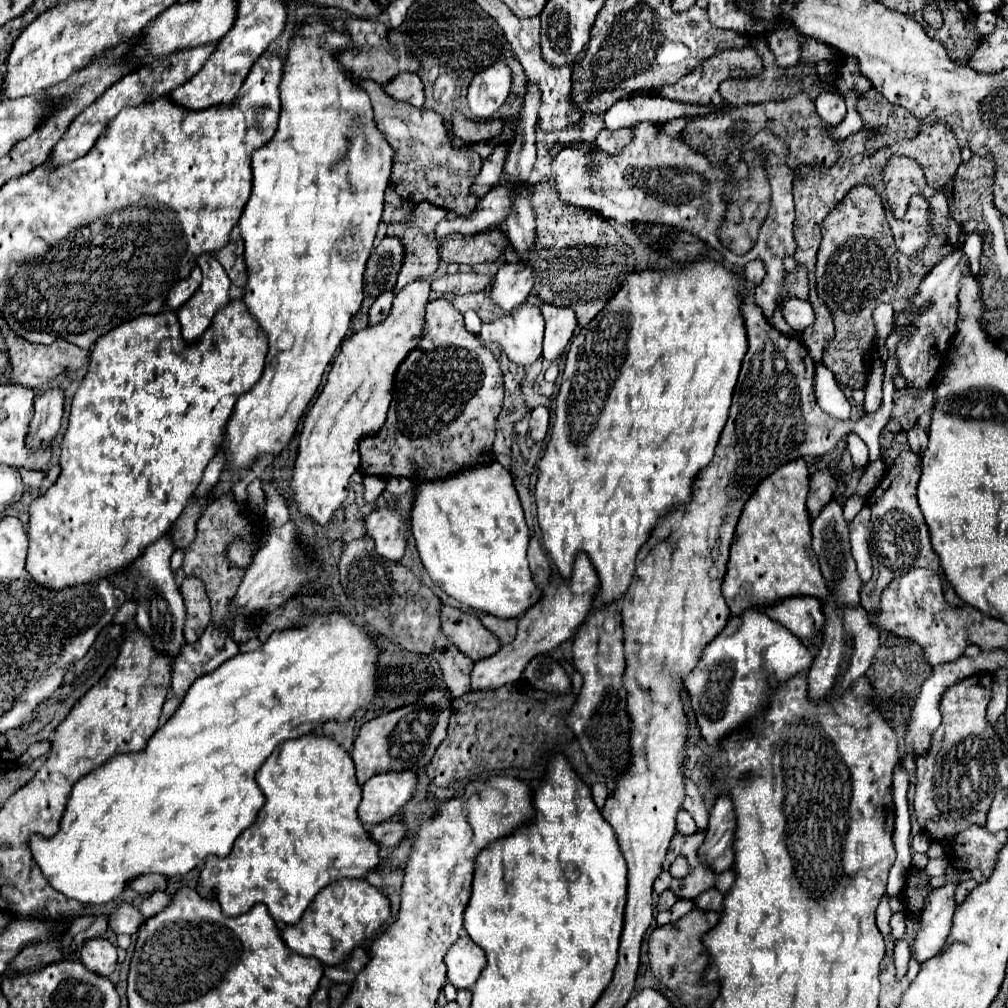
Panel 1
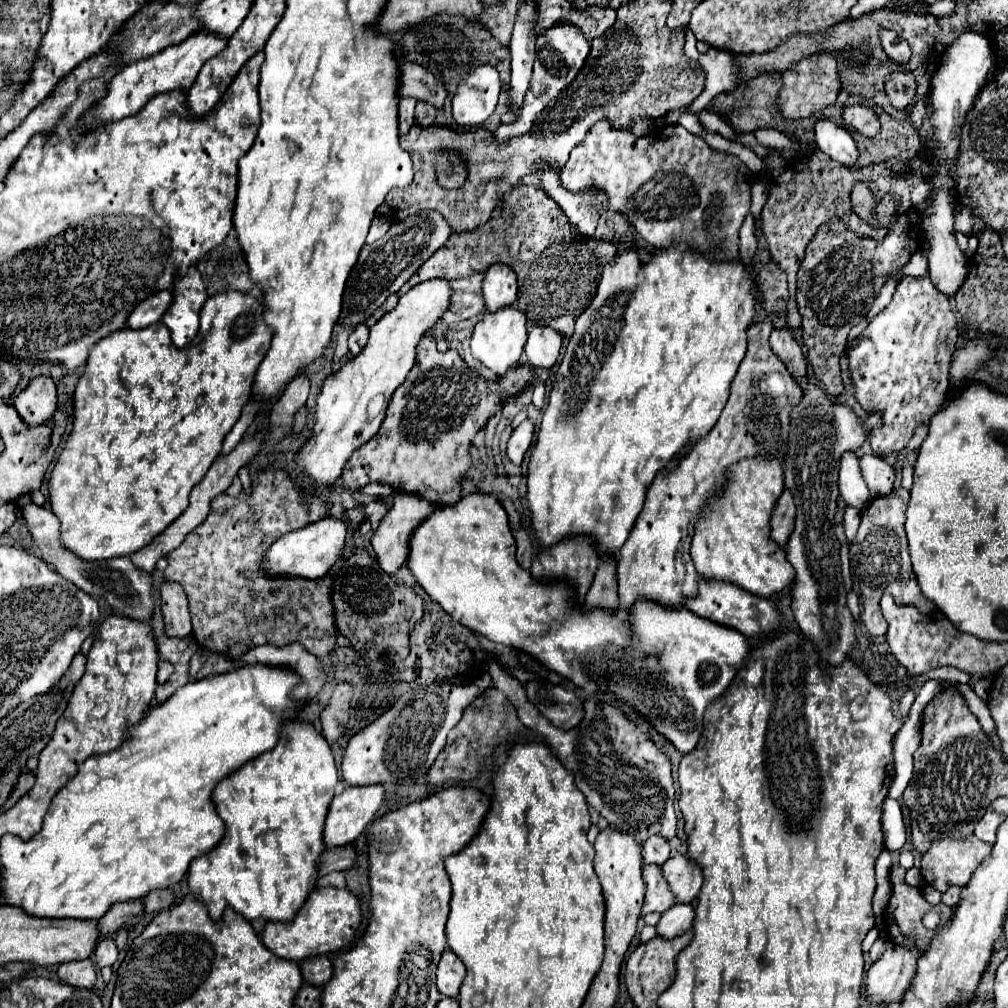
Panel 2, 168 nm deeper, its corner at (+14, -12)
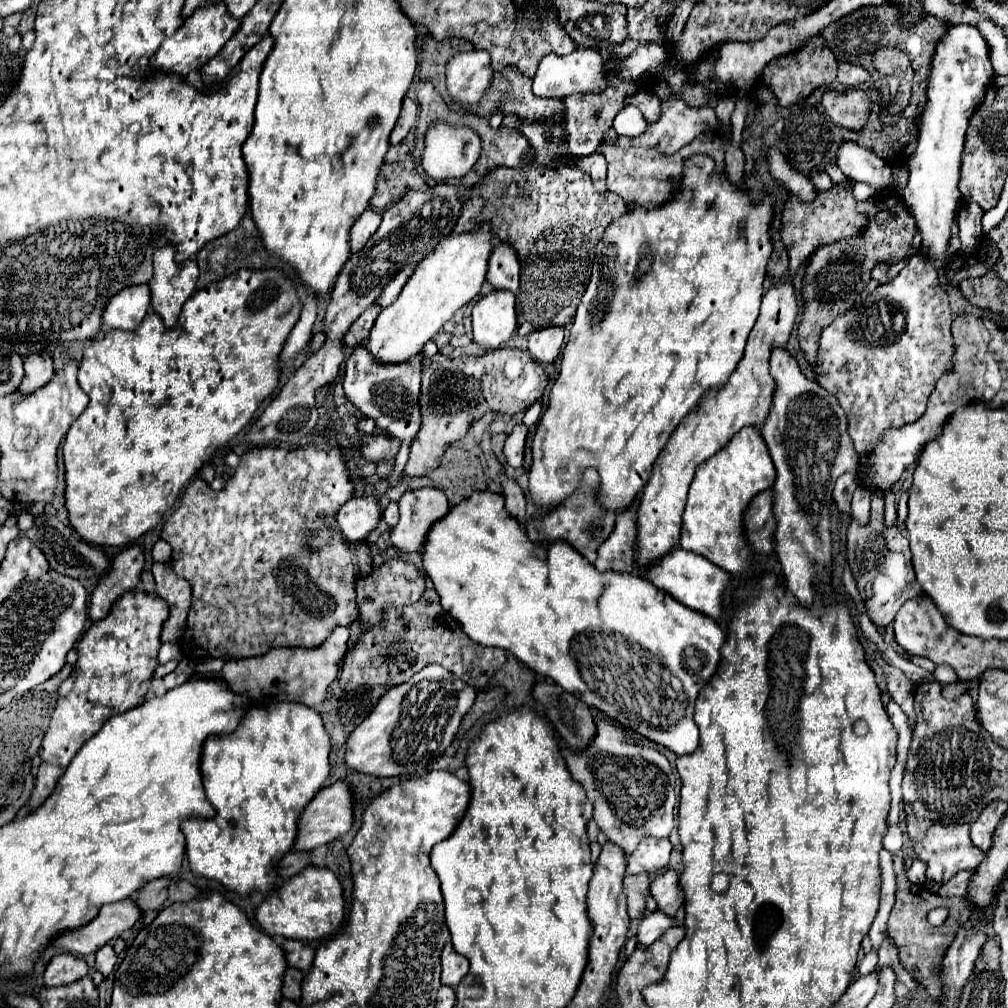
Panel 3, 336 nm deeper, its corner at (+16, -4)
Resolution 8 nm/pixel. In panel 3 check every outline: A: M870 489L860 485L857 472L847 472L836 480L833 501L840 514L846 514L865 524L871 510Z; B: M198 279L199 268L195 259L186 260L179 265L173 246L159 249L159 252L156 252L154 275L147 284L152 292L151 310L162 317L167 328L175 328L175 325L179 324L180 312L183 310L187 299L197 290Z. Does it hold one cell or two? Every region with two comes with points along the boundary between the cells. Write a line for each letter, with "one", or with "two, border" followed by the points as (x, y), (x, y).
A: two, border (859, 484), (852, 493), (851, 515)
B: one

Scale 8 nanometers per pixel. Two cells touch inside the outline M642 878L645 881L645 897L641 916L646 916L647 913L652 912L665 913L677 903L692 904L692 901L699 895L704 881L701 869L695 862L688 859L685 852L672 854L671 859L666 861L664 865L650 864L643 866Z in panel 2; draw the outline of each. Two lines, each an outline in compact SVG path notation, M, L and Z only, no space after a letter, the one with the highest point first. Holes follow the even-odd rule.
M674 853L666 864L661 865L662 876L677 903L692 904L703 885L704 876L698 865L688 859L687 854Z
M653 864L643 866L642 878L645 881L645 897L641 916L652 912L665 913L677 904L666 879L662 876L661 866Z

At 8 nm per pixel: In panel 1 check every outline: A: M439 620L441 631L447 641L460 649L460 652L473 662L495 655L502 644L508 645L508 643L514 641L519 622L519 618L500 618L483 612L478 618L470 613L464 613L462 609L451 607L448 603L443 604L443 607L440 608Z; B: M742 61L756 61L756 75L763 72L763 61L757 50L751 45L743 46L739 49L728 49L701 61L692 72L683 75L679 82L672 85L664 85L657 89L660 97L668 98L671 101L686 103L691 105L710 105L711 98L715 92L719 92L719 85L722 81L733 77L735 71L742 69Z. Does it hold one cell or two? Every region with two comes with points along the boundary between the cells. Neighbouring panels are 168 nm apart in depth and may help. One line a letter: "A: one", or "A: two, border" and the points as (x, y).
A: two, border (480, 618), (479, 620), (500, 640), (501, 644)
B: one

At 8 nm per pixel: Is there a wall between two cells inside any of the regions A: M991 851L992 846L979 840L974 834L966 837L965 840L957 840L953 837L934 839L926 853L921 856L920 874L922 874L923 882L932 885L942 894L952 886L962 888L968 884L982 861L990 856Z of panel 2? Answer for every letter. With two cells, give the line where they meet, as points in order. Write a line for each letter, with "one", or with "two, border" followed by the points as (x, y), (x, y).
A: one

